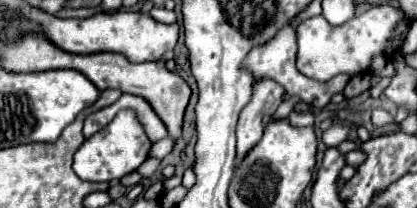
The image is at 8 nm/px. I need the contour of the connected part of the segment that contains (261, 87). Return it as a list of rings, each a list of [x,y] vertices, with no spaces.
[[[262,77],[256,79],[256,83],[252,83],[252,99],[242,109],[236,127],[236,137],[238,137],[236,163],[242,161],[244,153],[248,153],[248,149],[252,149],[252,145],[260,141],[264,131],[264,117],[274,115],[282,99],[284,99],[284,87],[280,87],[276,81]]]

